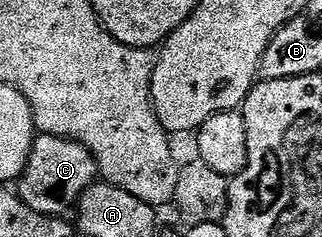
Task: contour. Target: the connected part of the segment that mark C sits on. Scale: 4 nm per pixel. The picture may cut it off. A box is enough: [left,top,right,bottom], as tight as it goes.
[17,135,97,217]

